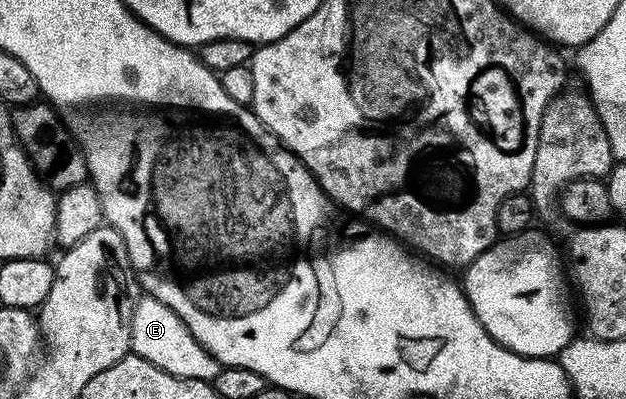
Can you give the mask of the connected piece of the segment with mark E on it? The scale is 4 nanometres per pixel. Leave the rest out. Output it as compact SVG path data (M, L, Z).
M140 295L135 309L130 309L131 352L134 355L153 362L153 366L165 369L169 374L180 376L186 380L205 380L214 382L221 367L219 361L203 349L189 334L185 322L165 306L156 296Z

